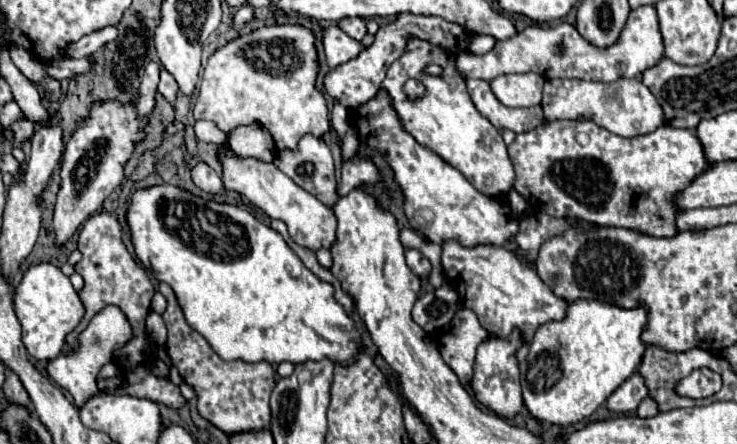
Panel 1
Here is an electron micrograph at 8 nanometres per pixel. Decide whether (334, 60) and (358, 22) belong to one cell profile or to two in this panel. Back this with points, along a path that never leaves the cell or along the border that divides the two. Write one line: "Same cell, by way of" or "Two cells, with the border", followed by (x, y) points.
Two cells, with the border (336, 23), (342, 31), (344, 31), (349, 37), (351, 37), (351, 39), (361, 41)

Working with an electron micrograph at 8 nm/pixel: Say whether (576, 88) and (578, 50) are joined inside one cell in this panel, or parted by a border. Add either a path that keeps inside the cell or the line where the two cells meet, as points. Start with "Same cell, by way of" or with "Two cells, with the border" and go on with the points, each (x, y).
Two cells, with the border (545, 80), (557, 78), (576, 78), (583, 79), (586, 81), (612, 82), (623, 78), (641, 79)

